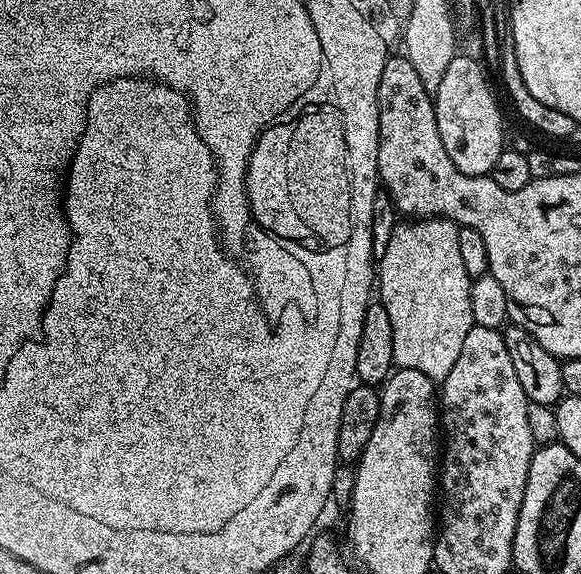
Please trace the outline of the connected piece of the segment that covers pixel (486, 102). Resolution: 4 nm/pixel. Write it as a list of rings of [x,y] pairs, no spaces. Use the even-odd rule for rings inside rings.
[[[460,53],[456,56],[449,64],[441,84],[433,91],[433,101],[437,132],[441,132],[441,144],[445,144],[445,152],[449,152],[449,160],[453,160],[453,164],[457,164],[457,168],[466,174],[490,175],[493,164],[497,164],[497,156],[501,156],[505,147],[500,103],[497,101],[492,83],[487,83],[487,74],[483,71],[482,64],[467,54]]]

